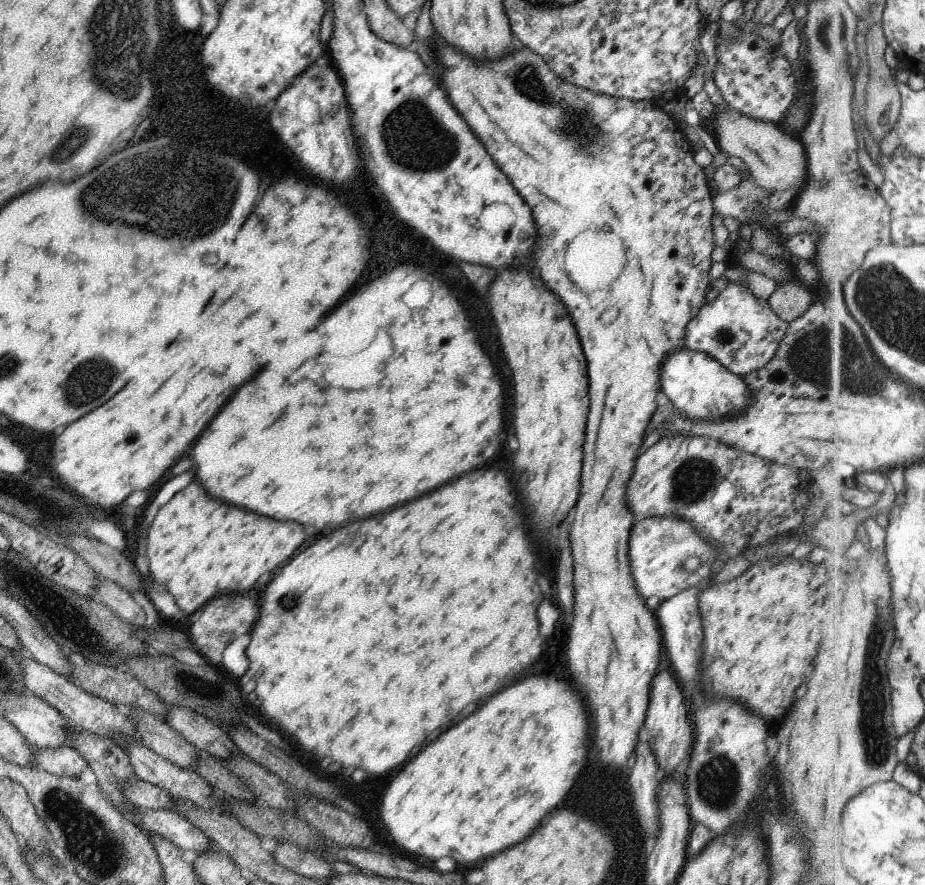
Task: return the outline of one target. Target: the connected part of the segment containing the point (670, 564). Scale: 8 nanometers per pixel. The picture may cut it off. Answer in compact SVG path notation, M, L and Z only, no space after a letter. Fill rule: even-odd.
M675 515L650 516L637 522L629 536L629 562L637 592L645 598L657 596L661 601L688 588L703 587L711 583L712 565L718 558L720 546L703 540L693 525Z

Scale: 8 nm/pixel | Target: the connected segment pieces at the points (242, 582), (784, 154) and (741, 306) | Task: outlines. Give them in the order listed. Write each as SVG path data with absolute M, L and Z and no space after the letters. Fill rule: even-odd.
M199 482L174 494L144 531L148 574L159 580L185 616L223 593L251 589L257 578L285 564L303 544L303 528L297 522L277 522L254 512L235 508L207 496Z
M728 106L725 110L719 109L718 111L713 110L713 112L715 114L712 119L712 124L713 130L715 130L715 136L717 136L716 146L719 150L727 152L728 156L739 157L747 165L754 181L767 192L781 193L791 190L797 194L807 179L806 154L799 140L791 138L789 134L783 134L772 122L748 117L733 107Z
M729 282L713 302L704 302L686 324L684 346L711 357L742 377L770 362L787 327L788 323L769 308L766 300L755 298L749 289Z

